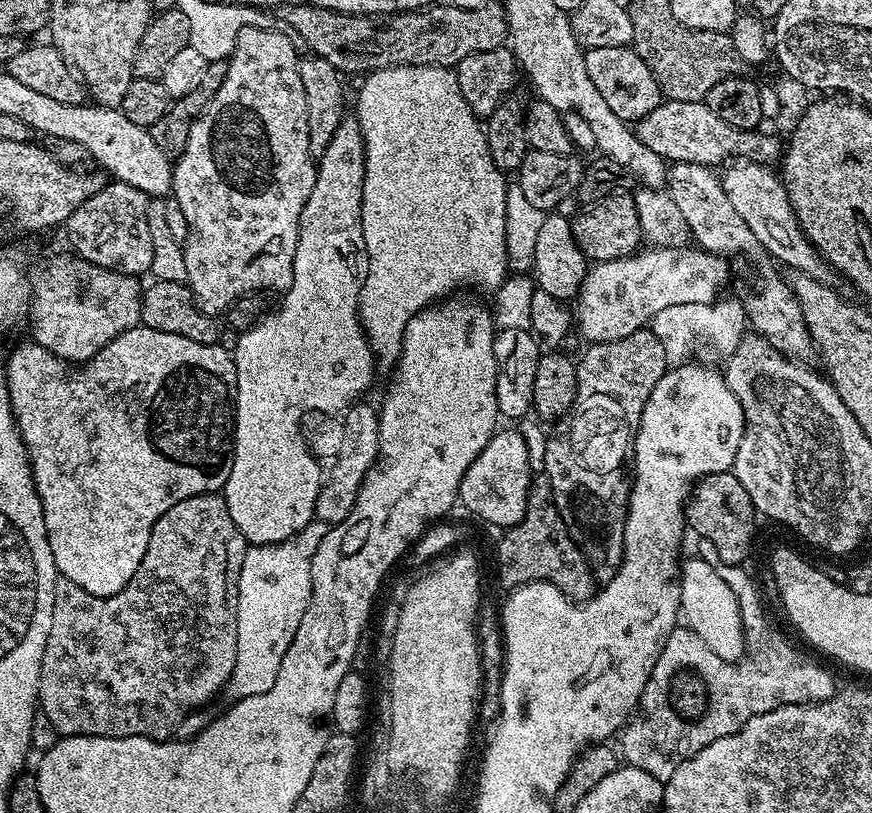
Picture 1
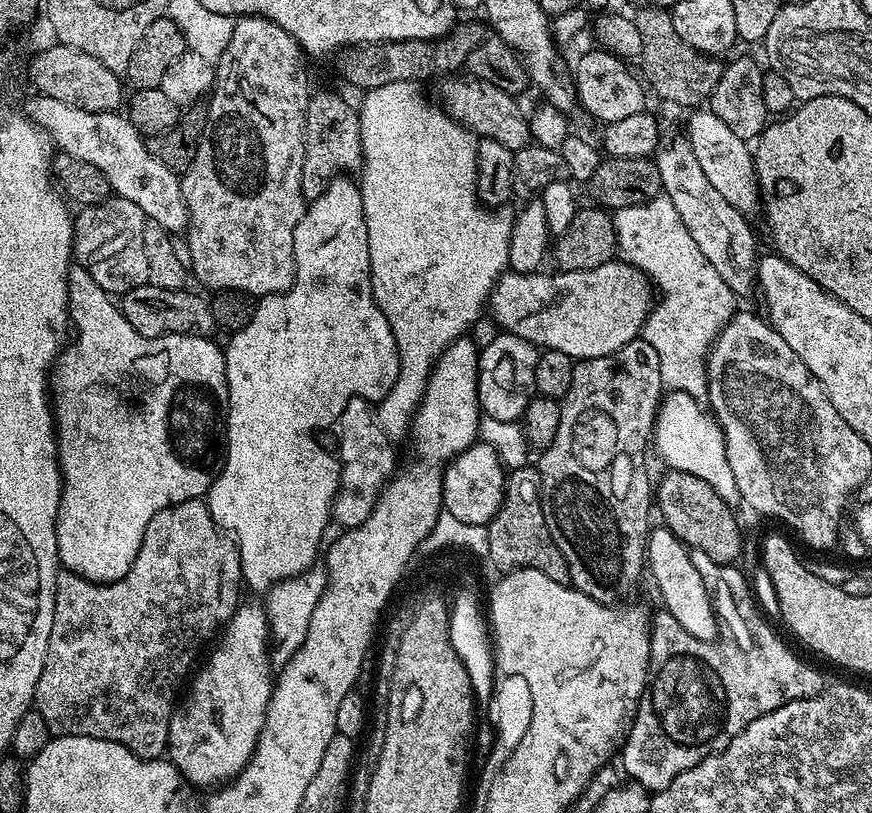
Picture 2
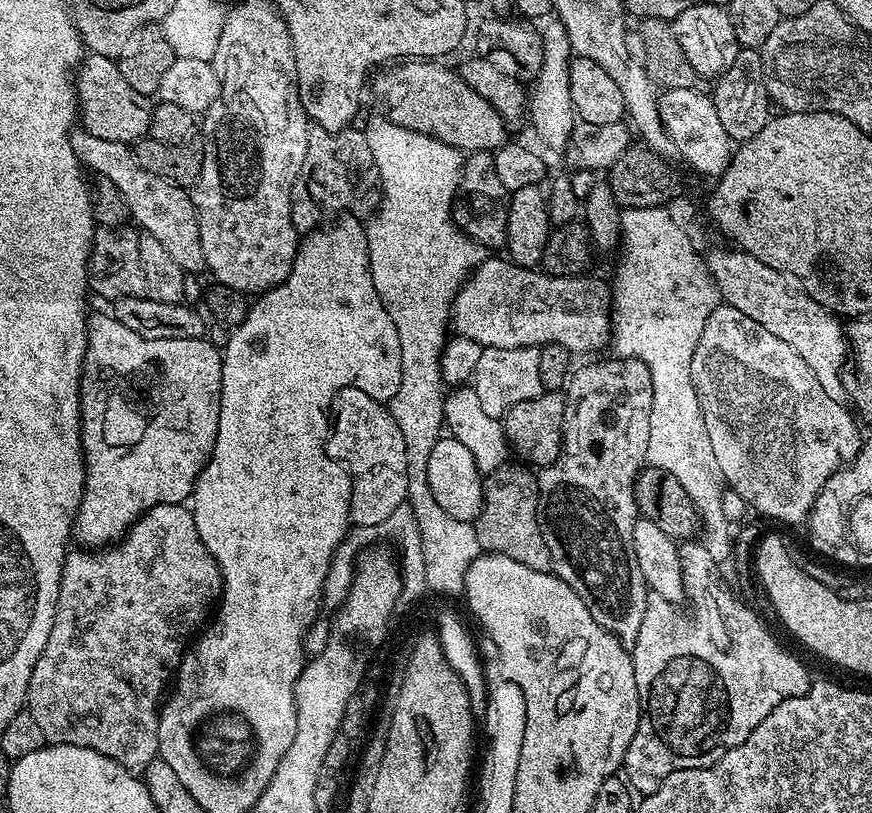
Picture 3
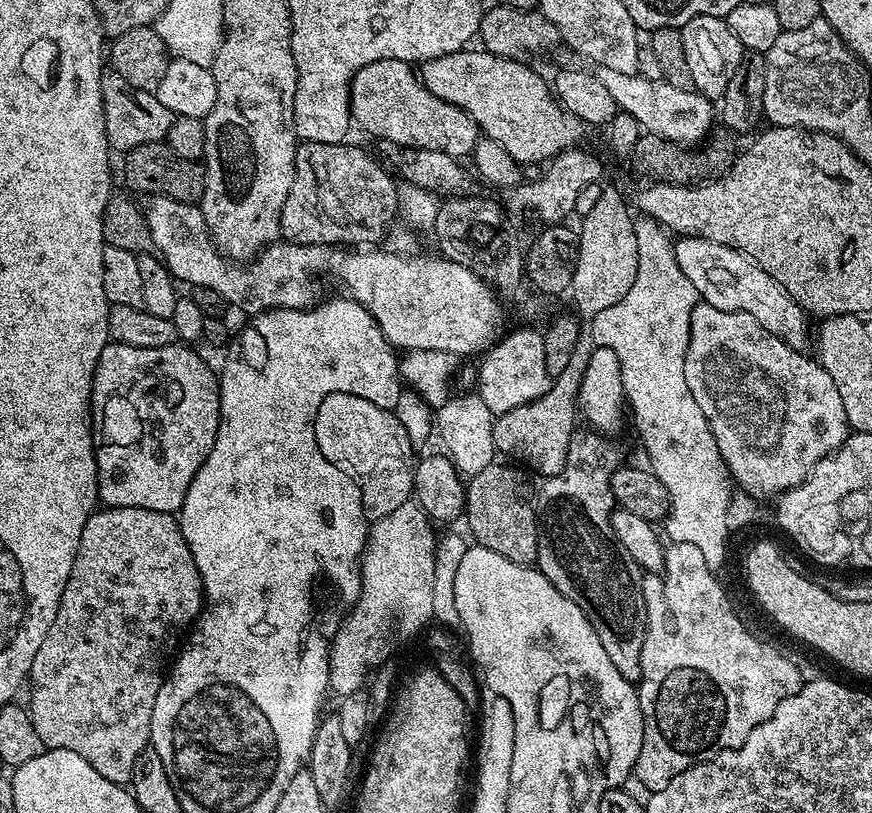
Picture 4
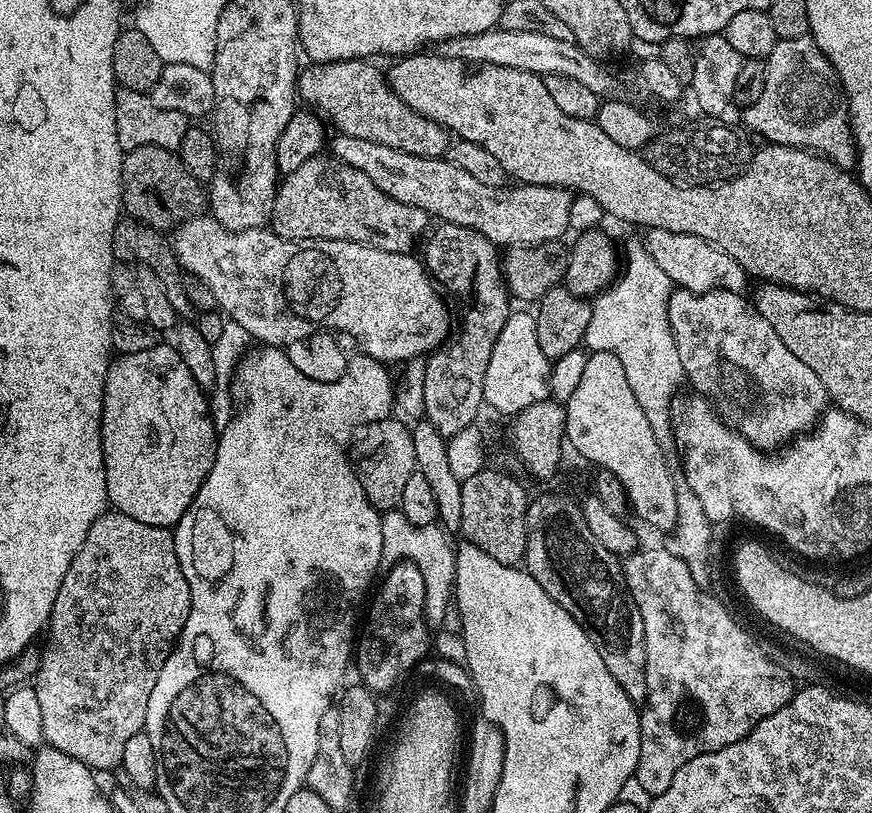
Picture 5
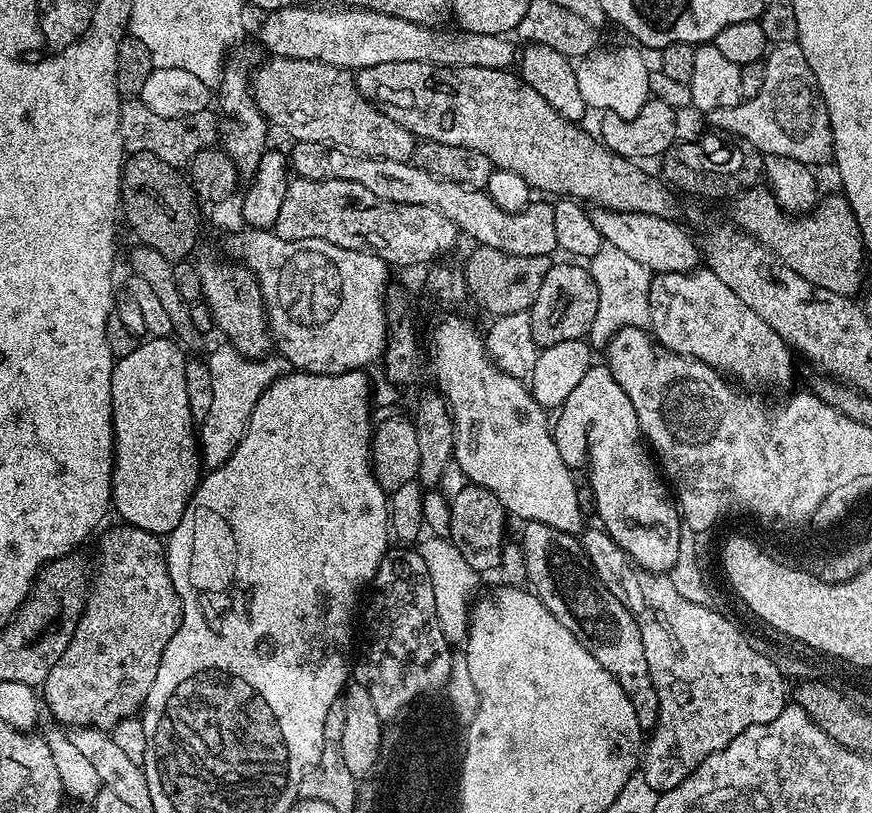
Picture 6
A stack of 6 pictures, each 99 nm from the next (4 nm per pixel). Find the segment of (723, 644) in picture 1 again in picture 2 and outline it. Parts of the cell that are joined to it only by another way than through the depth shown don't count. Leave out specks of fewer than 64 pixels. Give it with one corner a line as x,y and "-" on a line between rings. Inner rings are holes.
665,526
653,527
649,531
648,544
645,548
648,572
660,592
663,607
688,633
699,641
717,639
719,625
713,606
711,591
704,584
698,569
691,563
690,550

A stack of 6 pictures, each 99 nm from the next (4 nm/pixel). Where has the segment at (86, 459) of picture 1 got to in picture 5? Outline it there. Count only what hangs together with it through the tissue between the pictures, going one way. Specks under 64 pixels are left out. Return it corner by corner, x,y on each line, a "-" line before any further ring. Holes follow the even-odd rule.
158,342
150,350
138,350
138,354
117,355
108,365
100,437
109,505
138,518
138,522
146,522
146,526
171,529
186,514
202,482
206,482
210,466
214,466
218,429
209,412
209,397
190,374
179,351
171,343

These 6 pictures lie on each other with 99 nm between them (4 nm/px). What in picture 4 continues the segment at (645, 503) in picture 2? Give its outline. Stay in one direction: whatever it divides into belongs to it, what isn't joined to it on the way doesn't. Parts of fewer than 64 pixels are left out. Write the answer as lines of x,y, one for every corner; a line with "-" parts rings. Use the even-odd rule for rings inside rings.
591,430
585,433
585,436
576,434
572,437
563,470
547,477
535,493
538,546
534,564
561,594
586,614
590,626
594,626
598,634
598,642
602,642
606,654
610,654
610,662
614,662
618,674
636,682
642,674
642,642
648,615
644,605
642,569
616,540
612,529
612,514
617,503
611,492
611,475
621,466
622,459
608,441
611,439

